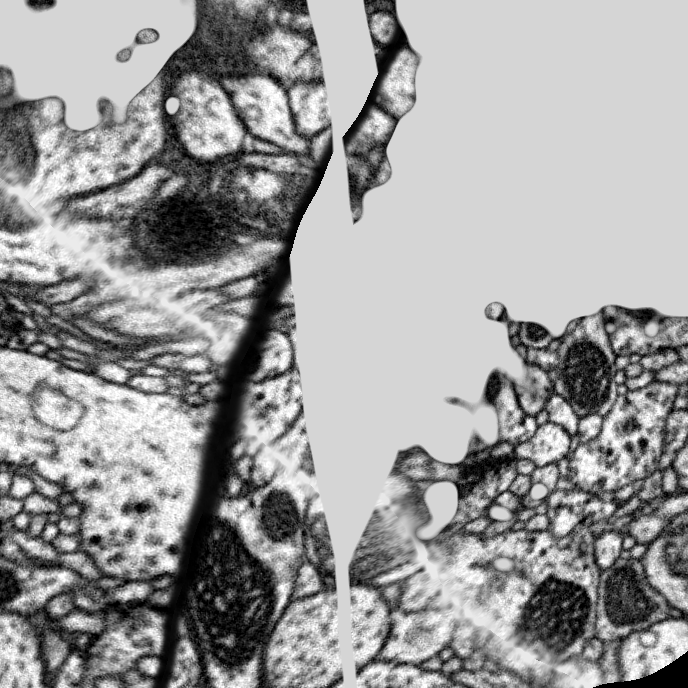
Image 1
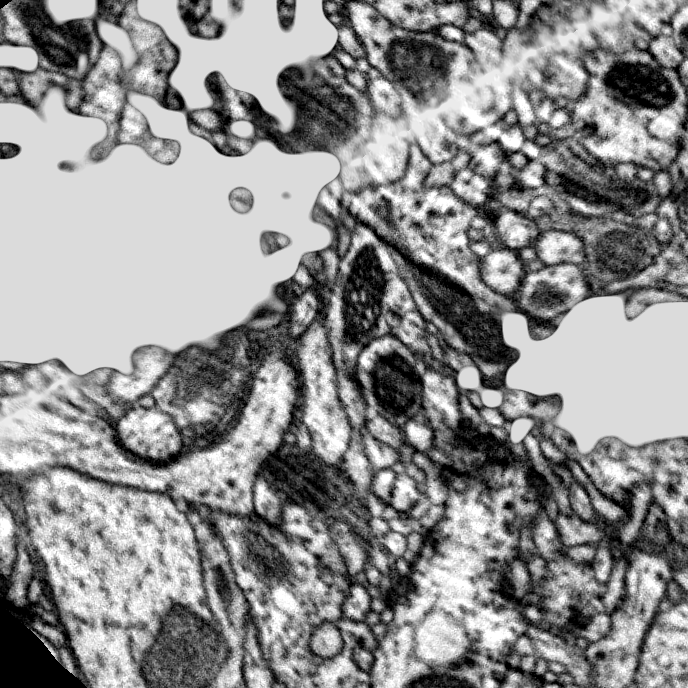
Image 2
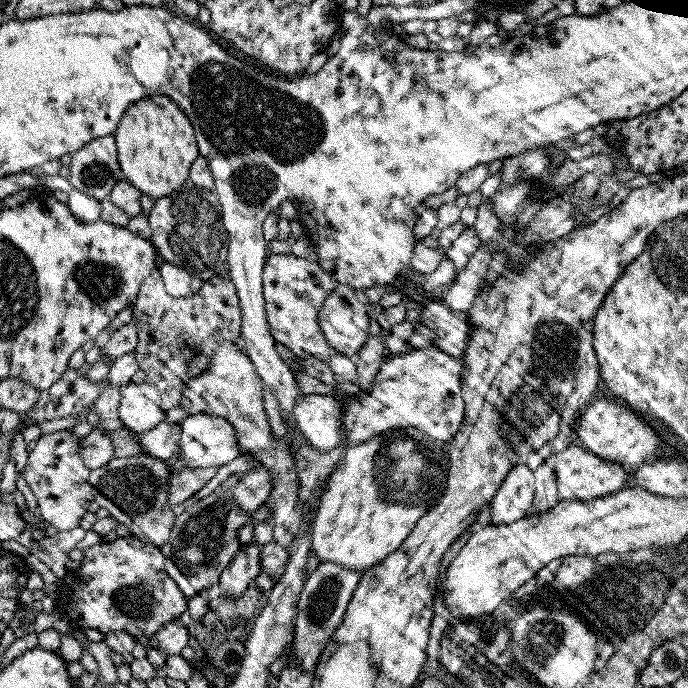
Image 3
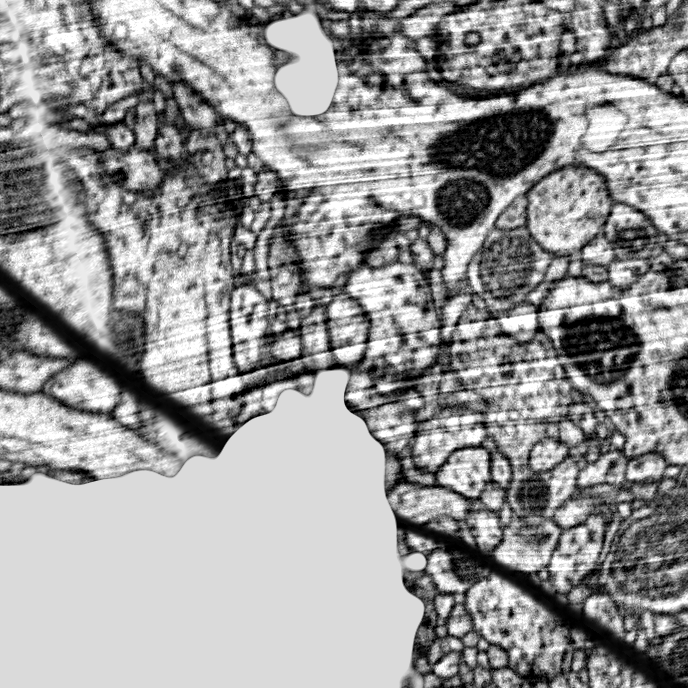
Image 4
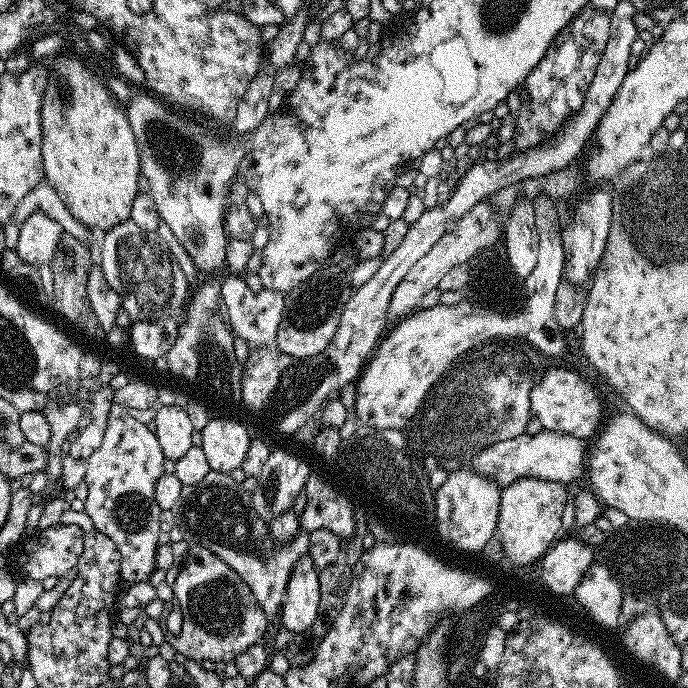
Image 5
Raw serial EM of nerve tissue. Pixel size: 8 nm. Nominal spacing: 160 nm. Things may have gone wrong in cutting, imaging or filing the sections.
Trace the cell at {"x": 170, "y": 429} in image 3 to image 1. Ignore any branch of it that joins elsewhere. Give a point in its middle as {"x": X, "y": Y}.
{"x": 558, "y": 410}

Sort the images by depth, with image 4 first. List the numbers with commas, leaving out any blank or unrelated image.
4, 3, 1, 5, 2

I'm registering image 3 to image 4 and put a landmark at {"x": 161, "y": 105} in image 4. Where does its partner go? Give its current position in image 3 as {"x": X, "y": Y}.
{"x": 586, "y": 140}

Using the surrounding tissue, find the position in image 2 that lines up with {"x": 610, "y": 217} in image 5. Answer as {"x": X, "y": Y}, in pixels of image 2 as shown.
{"x": 235, "y": 621}

